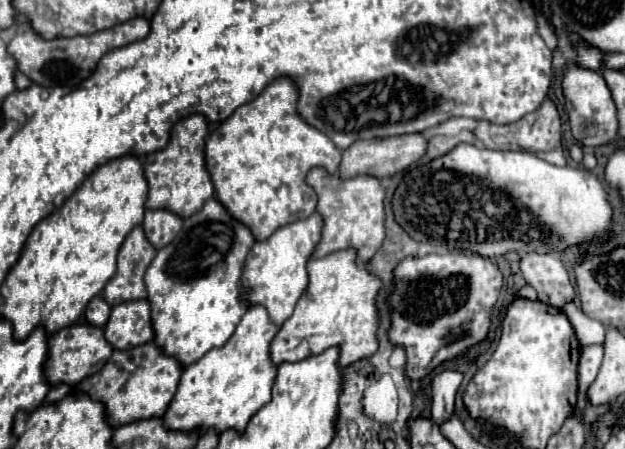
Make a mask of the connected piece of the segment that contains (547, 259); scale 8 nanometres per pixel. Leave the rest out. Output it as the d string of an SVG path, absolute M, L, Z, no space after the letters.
M525 253L519 261L519 267L521 267L521 275L523 279L537 291L537 299L543 301L543 303L549 303L557 309L563 309L563 305L567 301L573 301L575 299L575 289L573 289L573 283L571 283L571 277L567 273L567 269L563 267L561 259L557 255L551 255L551 253Z

